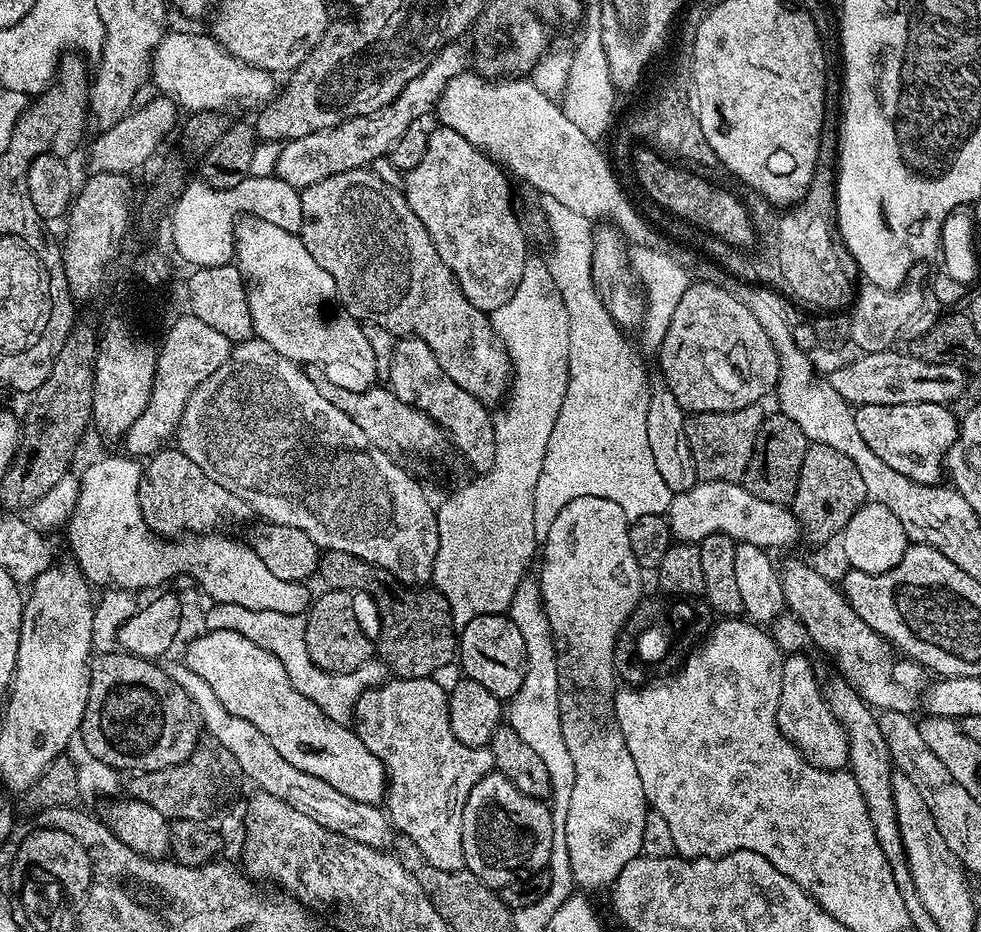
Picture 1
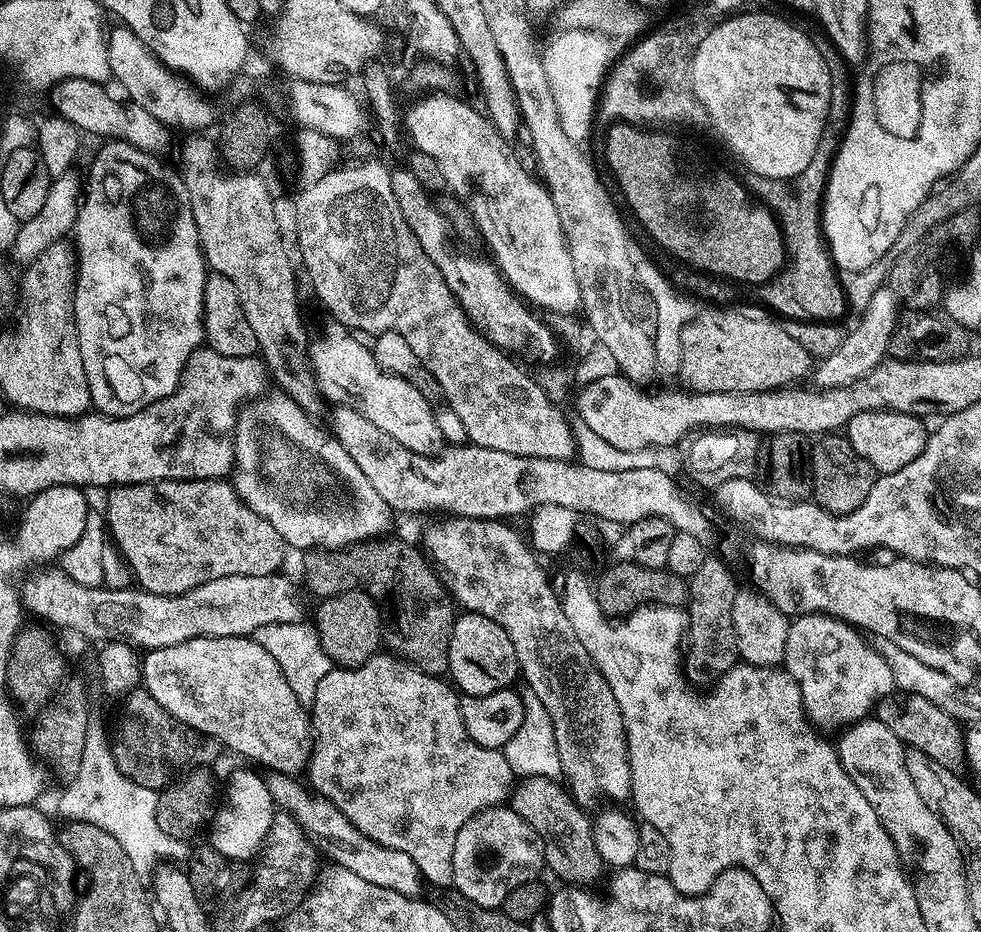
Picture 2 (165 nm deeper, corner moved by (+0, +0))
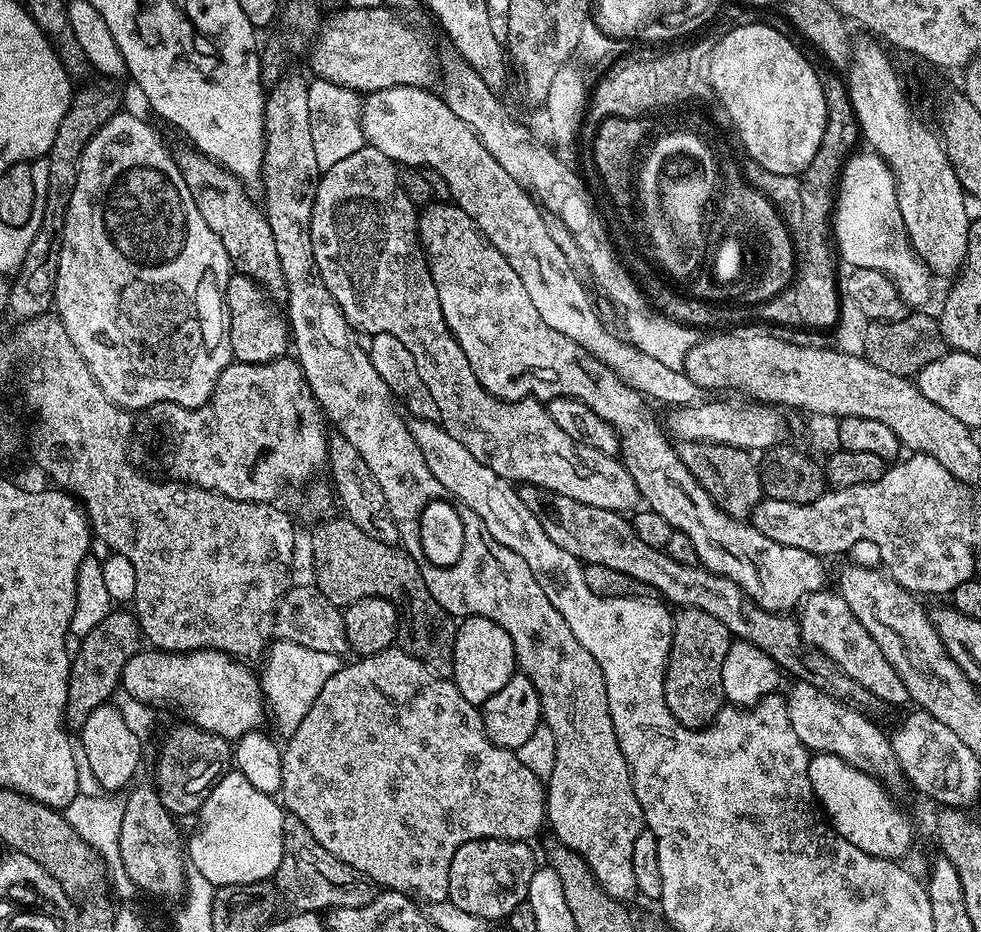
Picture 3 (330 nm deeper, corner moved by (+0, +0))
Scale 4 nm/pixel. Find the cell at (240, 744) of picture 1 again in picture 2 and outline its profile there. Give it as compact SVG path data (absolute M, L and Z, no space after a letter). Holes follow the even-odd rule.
M272 772L267 777L267 781L275 807L292 815L309 837L317 841L329 840L332 844L341 844L344 847L340 852L339 863L346 870L354 870L358 878L366 878L366 882L374 882L374 886L398 890L399 893L407 896L419 897L421 895L422 877L414 858L410 858L410 854L402 854L402 850L387 848L370 839L348 820L346 814L336 804L325 796L313 794L303 783L300 785L296 776Z

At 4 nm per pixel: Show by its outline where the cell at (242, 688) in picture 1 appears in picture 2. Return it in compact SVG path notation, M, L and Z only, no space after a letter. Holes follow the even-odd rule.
M194 638L178 642L178 646L153 648L143 657L143 687L175 718L198 730L201 736L213 736L225 749L245 756L261 769L296 776L307 769L314 747L314 729L309 709L298 702L290 682L282 674L278 662L270 658L254 638Z

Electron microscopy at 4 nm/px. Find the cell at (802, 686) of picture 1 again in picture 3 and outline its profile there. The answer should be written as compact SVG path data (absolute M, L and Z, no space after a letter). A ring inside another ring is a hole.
M828 591L812 592L799 605L798 623L802 638L812 648L821 648L827 656L834 658L834 662L838 662L838 666L842 670L846 670L846 674L850 674L850 678L854 682L862 682L862 686L866 686L866 690L878 694L878 698L885 705L907 705L909 698L906 686L902 686L902 678L898 678L894 666L890 666L890 662L886 662L882 650L878 650L878 642L874 642L874 638L870 638L870 634L866 634L866 626L862 626L862 622L858 622L858 618L854 618L854 610L850 610L850 606L846 606L839 591Z

